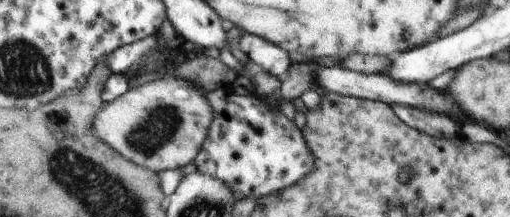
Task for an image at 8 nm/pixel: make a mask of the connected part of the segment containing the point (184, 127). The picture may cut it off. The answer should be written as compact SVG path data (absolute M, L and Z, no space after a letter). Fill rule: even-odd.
M173 74L132 87L120 98L105 104L93 120L93 130L124 158L158 173L194 162L211 120L211 104L206 93Z

